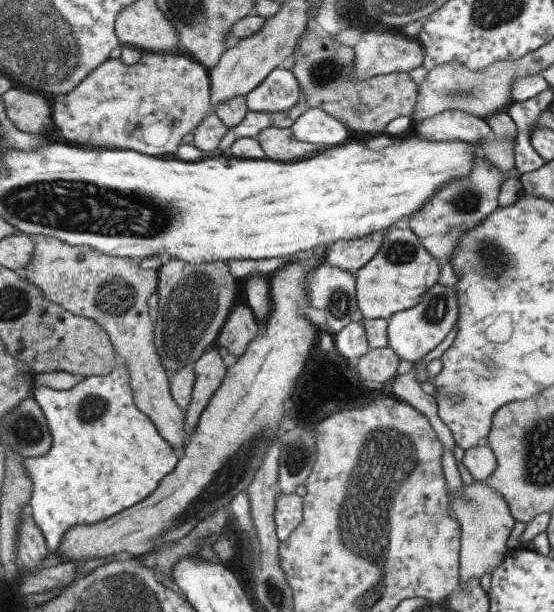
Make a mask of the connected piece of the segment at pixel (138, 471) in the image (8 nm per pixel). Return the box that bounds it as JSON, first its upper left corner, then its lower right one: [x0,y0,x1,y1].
[22,355,179,563]

